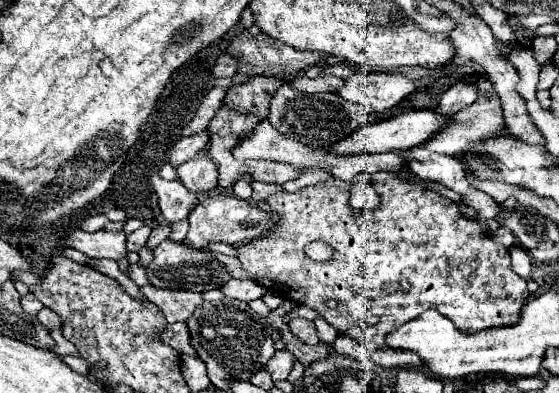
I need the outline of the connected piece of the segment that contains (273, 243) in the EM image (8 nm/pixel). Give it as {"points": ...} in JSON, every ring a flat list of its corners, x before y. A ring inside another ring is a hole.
{"points":[[375,173,373,187,381,197,381,209,375,213,365,211,361,215,355,215,349,207,349,183,341,179,311,185,297,193,273,193,267,203,277,215,277,225,267,237,259,237,257,241,249,241,247,245,239,247,239,261,247,269,249,279,255,279,281,297,289,297,295,303,317,309,321,317,337,329,337,333,353,337,371,355,387,353,389,367,419,367,417,357,411,353,391,351,385,345,385,335,426,309,437,309,463,333,477,333,501,323,519,321,521,305,525,305,529,291,527,281,513,271,511,257,505,247,485,241,489,235,473,219,461,217,457,203,435,191,411,185,395,173],[311,241,329,243,335,249,333,259,327,263,309,259,303,247],[329,299,339,303,337,309,329,309,325,305]]}

